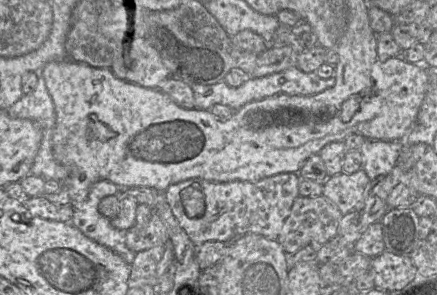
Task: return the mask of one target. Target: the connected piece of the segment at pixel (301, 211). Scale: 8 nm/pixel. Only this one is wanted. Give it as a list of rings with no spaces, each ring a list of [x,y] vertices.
[[[323,195],[298,196],[277,241],[288,256],[305,246],[322,246],[336,235],[342,216],[337,206]]]

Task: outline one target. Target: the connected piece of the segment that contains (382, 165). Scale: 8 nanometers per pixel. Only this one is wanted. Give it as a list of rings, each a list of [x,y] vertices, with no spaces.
[[[366,139],[360,148],[362,169],[371,180],[389,173],[395,166],[402,147],[403,140],[386,141]]]

